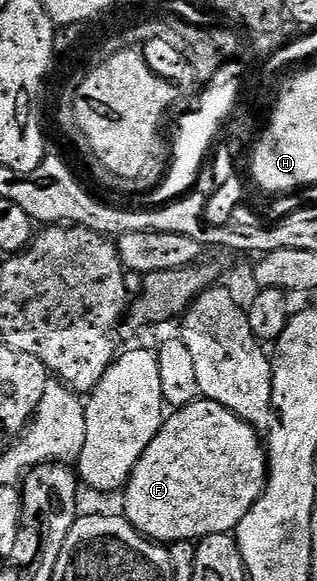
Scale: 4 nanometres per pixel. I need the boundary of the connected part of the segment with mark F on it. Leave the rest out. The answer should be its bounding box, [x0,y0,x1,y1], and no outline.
[124,399,268,543]

